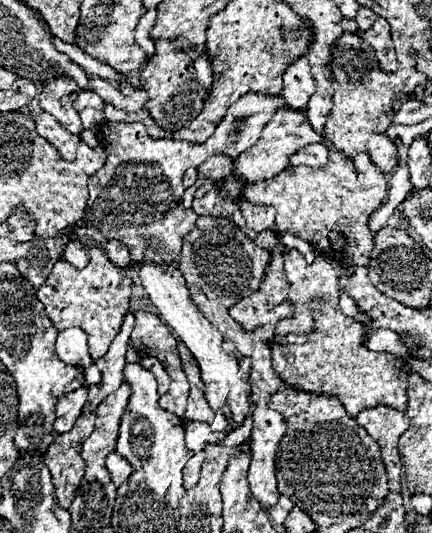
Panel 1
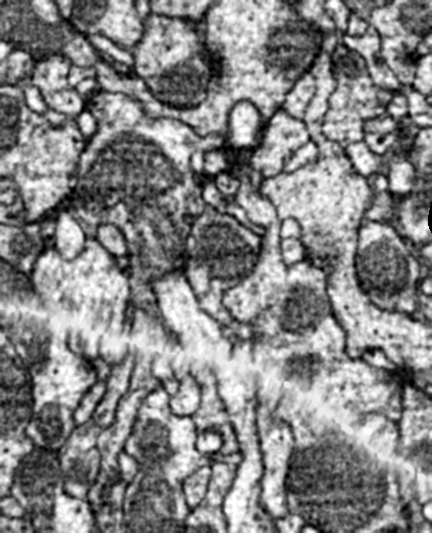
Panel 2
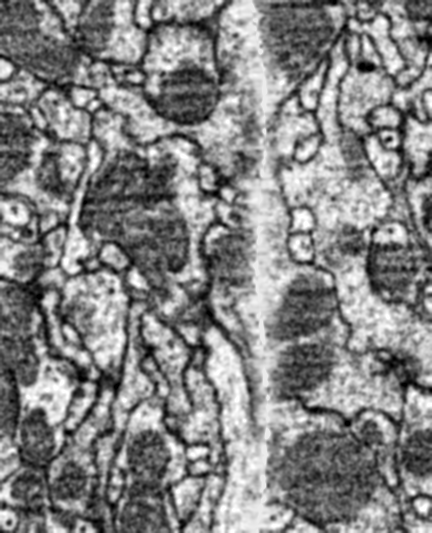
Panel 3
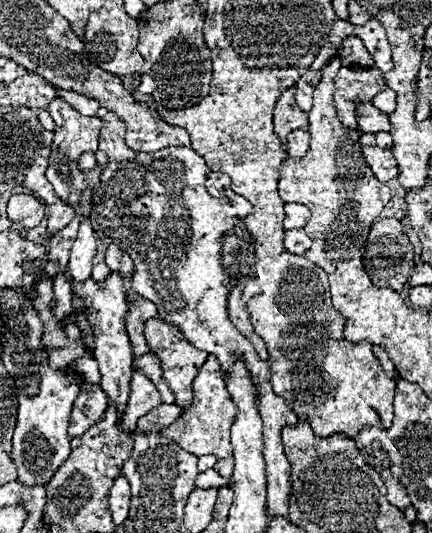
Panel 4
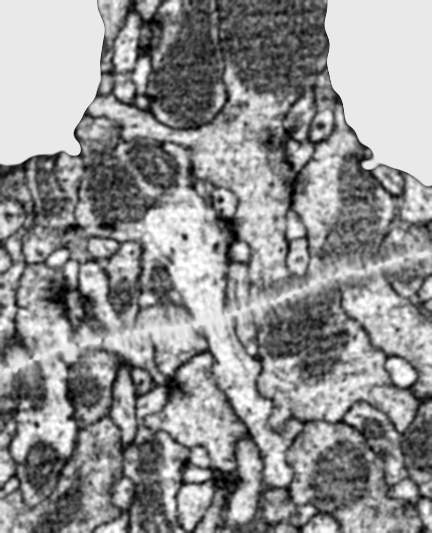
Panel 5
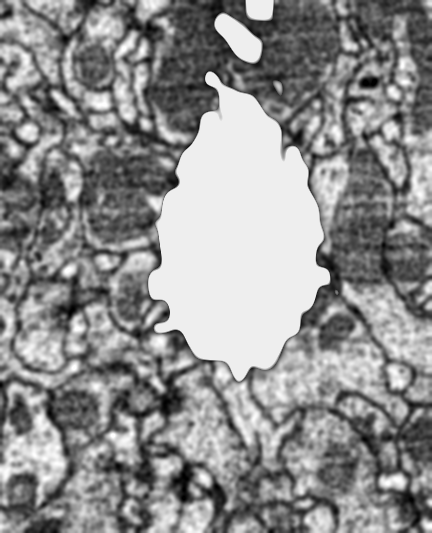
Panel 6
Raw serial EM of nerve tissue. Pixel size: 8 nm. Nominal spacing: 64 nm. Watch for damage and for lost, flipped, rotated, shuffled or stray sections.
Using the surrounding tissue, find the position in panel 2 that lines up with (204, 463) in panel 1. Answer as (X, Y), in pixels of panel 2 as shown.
(208, 479)

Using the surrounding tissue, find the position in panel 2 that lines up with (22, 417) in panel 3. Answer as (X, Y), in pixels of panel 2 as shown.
(35, 411)

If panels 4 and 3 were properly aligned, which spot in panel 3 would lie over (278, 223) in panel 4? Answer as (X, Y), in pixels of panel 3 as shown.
(281, 227)

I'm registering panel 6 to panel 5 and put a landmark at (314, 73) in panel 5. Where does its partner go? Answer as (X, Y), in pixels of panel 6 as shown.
(319, 83)

